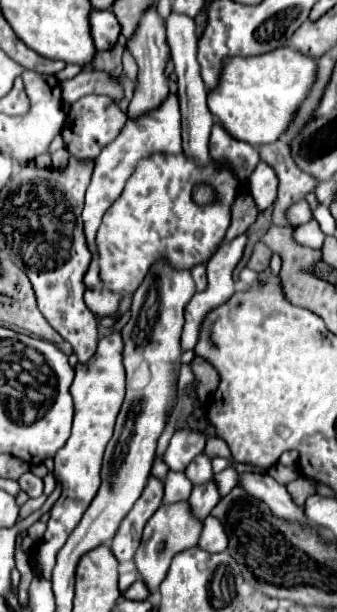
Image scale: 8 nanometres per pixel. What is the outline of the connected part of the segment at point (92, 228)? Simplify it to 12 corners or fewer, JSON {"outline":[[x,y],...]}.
{"outline":[[176,92],[128,116],[96,158],[82,212],[92,254],[104,212],[142,158],[182,148]]}

